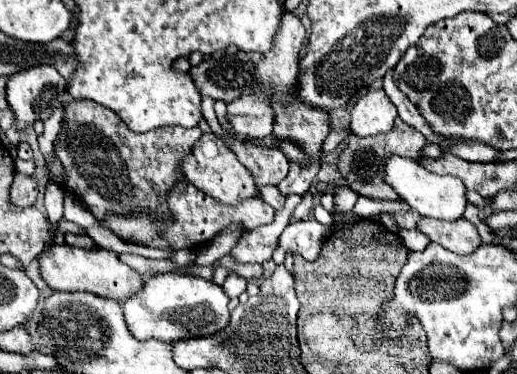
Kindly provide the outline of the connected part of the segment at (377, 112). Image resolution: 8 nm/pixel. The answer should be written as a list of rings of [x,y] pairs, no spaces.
[[[384,90],[368,92],[358,100],[358,104],[352,110],[350,118],[350,130],[356,136],[376,136],[382,132],[392,130],[394,118],[396,118],[396,106],[388,102],[388,96]]]

